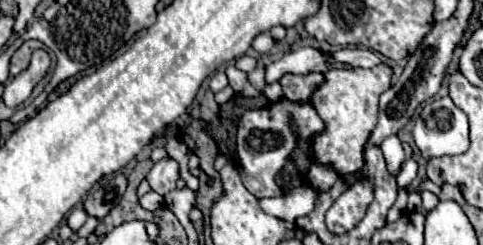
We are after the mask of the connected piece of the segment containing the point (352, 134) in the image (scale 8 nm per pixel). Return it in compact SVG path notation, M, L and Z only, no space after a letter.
M378 65L376 69L330 69L324 73L324 83L314 89L310 103L322 115L326 129L322 135L314 137L312 153L318 163L332 165L340 175L356 173L362 169L362 153L366 145L366 137L370 137L376 115L378 115L378 97L390 89L392 67Z

